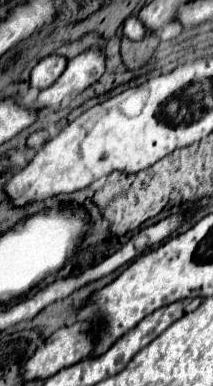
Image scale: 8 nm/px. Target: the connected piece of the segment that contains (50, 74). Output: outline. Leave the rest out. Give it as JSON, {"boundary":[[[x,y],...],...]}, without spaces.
{"boundary":[[[51,54],[43,60],[39,60],[31,72],[31,86],[39,88],[39,90],[49,88],[61,76],[65,66],[67,66],[67,58],[57,56],[57,54]]]}

